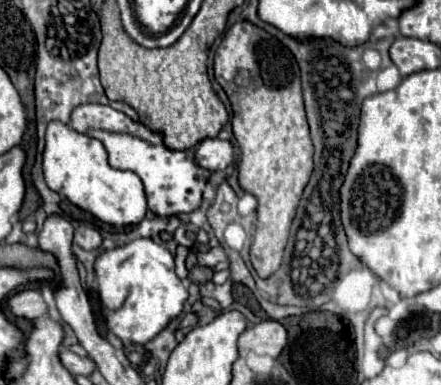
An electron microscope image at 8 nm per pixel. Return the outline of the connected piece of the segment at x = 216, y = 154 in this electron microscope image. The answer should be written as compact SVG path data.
M205 139L195 149L195 163L209 171L225 169L233 163L233 149L229 141Z

